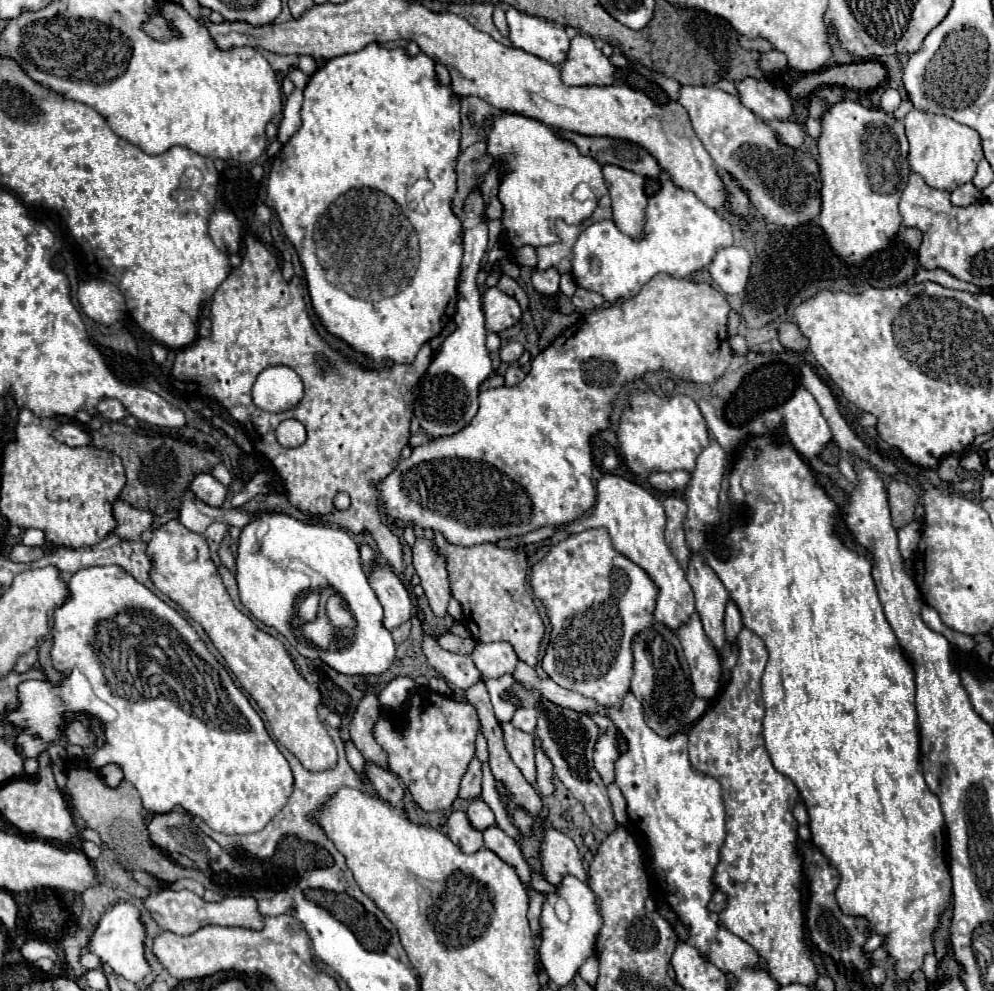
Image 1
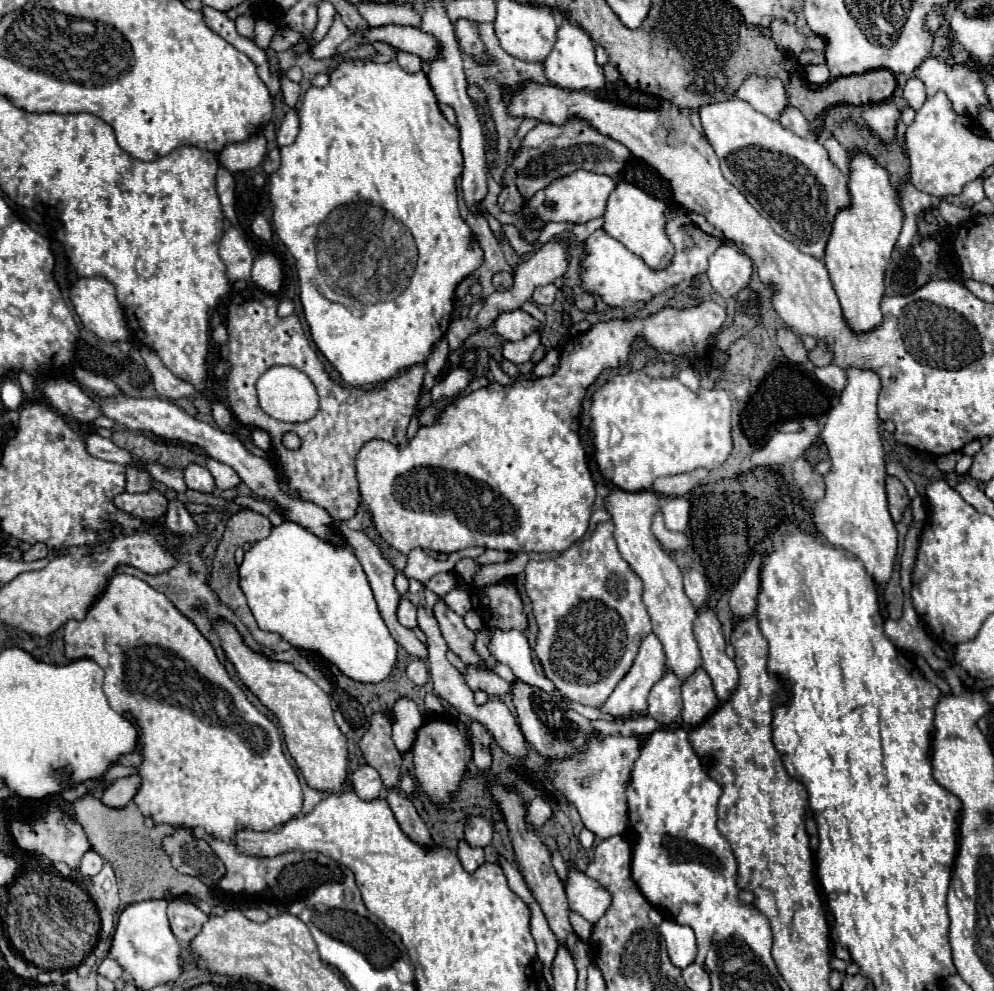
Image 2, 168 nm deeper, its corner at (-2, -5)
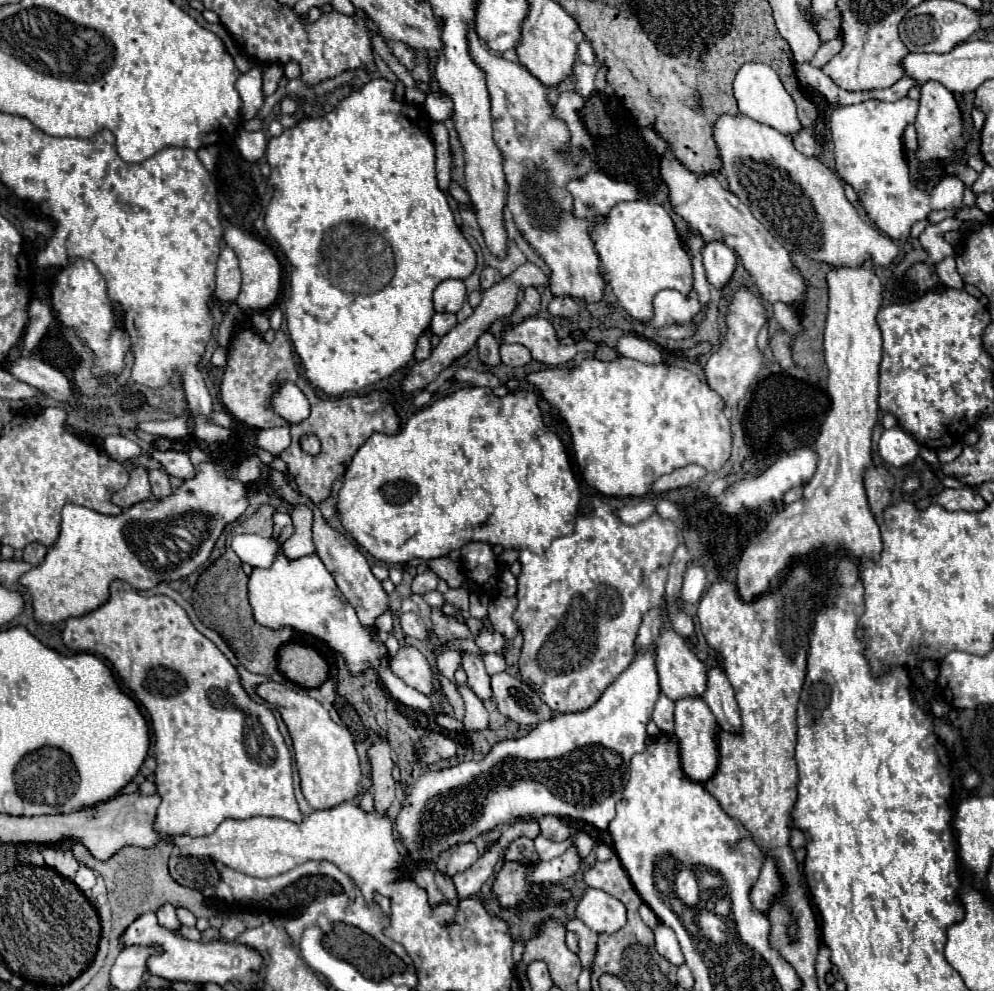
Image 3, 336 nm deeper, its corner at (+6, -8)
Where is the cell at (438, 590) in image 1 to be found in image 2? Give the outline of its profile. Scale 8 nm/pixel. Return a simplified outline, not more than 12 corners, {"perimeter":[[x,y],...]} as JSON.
{"perimeter":[[443,598],[433,606],[447,646],[465,662],[481,666],[475,634]]}

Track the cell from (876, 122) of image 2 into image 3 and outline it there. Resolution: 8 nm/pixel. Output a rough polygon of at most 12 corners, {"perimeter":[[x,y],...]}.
{"perimeter":[[919,103],[837,107],[839,179],[897,241],[931,211],[959,211],[953,175],[911,181],[905,127]]}

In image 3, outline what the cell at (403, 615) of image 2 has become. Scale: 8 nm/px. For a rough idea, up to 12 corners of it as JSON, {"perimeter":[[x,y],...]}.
{"perimeter":[[403,613],[401,627],[409,637],[429,639],[423,619],[417,613]]}

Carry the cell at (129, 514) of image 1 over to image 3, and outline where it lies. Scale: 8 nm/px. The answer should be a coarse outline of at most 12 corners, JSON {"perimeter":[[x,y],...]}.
{"perimeter":[[143,467],[129,469],[129,483],[113,495],[113,503],[127,509],[151,497]]}

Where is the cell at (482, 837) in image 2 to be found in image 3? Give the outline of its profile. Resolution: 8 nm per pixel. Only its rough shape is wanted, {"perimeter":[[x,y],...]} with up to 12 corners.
{"perimeter":[[475,843],[457,845],[445,875],[459,875],[479,859]]}

